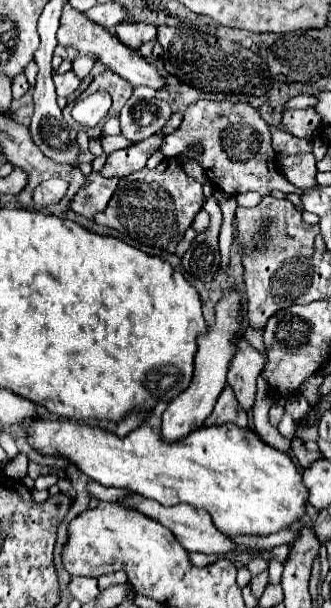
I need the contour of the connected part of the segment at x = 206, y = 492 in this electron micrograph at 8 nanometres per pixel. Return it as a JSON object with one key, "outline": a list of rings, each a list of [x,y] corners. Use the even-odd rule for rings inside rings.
{"outline":[[[38,417],[30,425],[26,425],[28,443],[42,457],[62,457],[72,463],[78,471],[88,475],[90,479],[102,483],[104,487],[120,487],[132,493],[138,493],[148,499],[156,499],[162,505],[178,505],[188,503],[194,507],[202,507],[210,513],[212,523],[218,531],[228,537],[236,535],[270,535],[280,529],[298,523],[304,515],[306,503],[306,487],[302,485],[302,475],[294,467],[292,459],[264,443],[252,429],[238,425],[202,425],[180,441],[168,443],[162,441],[160,429],[150,425],[140,425],[130,431],[126,437],[118,437],[112,431],[100,425],[88,425],[78,421],[62,421],[52,417]]]}

